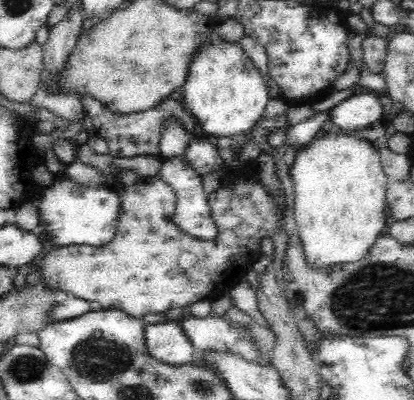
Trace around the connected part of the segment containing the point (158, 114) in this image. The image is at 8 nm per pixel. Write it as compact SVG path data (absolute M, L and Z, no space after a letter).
M84 96L81 105L86 113L86 117L92 119L95 127L95 134L101 136L107 142L109 153L115 157L134 158L134 156L154 156L160 157L160 136L162 136L161 120L168 115L172 115L183 122L187 130L194 130L198 127L195 116L190 113L184 103L170 97L163 98L158 102L158 106L142 112L119 115L110 112L107 108L102 108L101 104L94 102L93 98Z

